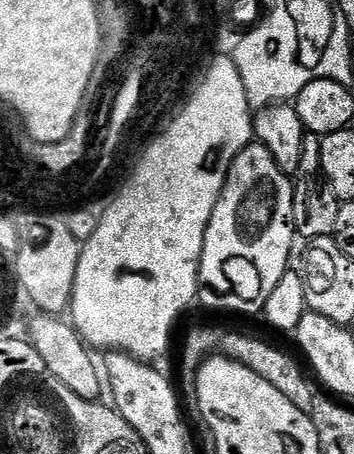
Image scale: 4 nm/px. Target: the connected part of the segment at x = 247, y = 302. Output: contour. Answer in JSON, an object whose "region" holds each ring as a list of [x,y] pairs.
{"region":[[[259,141],[249,143],[242,153],[238,153],[226,177],[226,185],[214,205],[200,258],[200,287],[208,290],[205,295],[203,292],[202,303],[204,299],[210,310],[257,316],[263,312],[266,301],[270,301],[270,293],[274,293],[278,281],[282,281],[282,277],[290,270],[291,263],[288,262],[292,259],[292,246],[298,243],[294,225],[295,192],[293,176],[280,168],[270,149],[266,149]]]}

